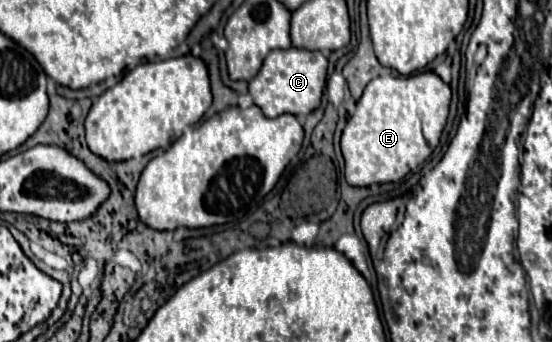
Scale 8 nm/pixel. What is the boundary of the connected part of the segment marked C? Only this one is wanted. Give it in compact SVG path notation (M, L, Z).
M288 48L288 50L272 50L260 72L250 80L248 92L252 94L252 100L268 118L276 118L284 112L288 114L308 114L320 106L324 84L326 84L326 70L328 60L318 50L306 50L306 48Z

